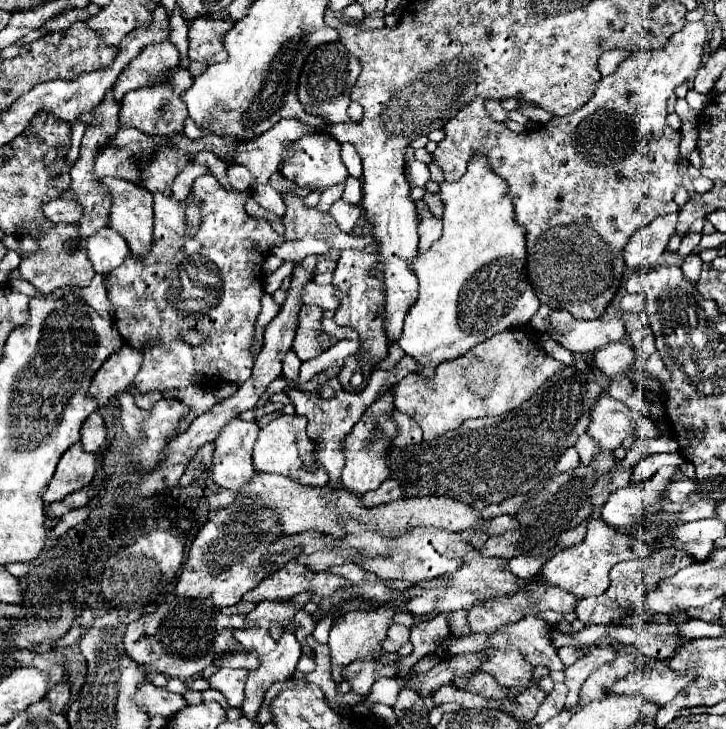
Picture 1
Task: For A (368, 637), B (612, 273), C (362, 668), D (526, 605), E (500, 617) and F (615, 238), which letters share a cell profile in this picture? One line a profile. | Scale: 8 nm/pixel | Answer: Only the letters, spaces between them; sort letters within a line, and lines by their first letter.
A
B F
C
D E

